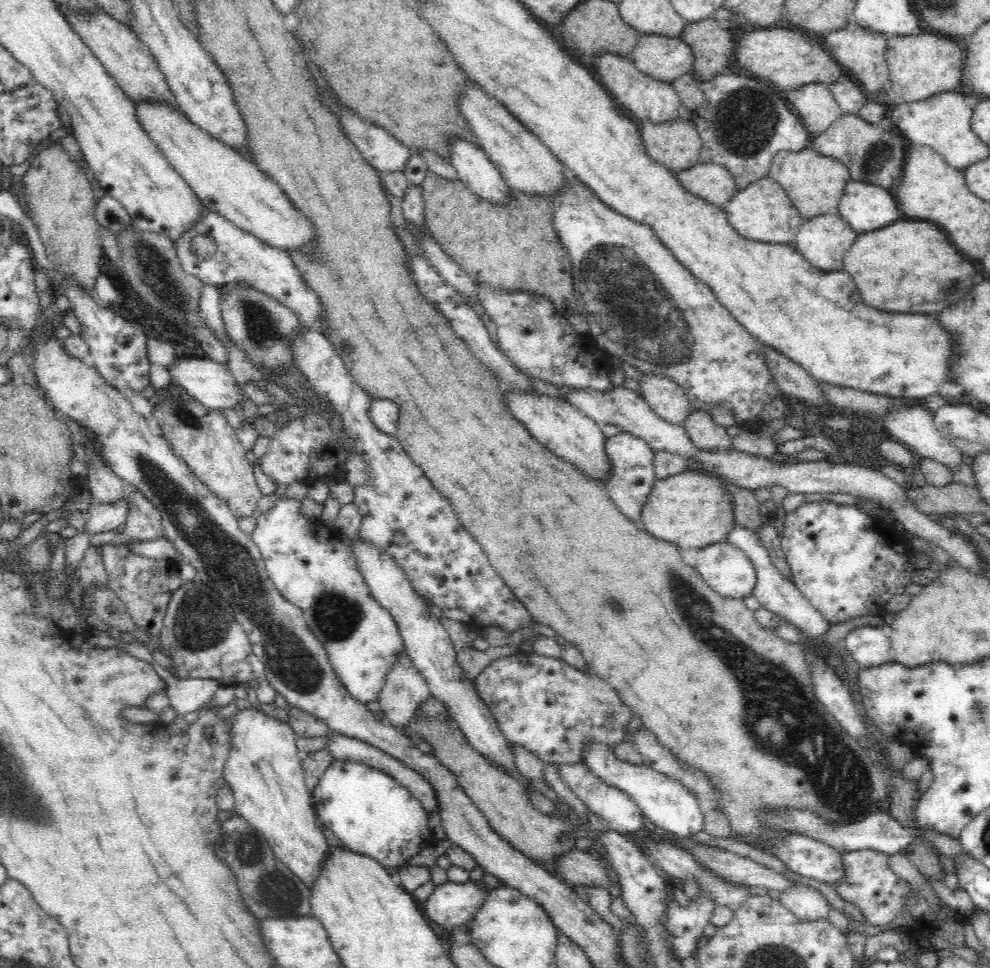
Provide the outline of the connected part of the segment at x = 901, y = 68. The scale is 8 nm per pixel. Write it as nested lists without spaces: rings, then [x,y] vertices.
[[[943,35],[892,36],[888,38],[885,59],[889,70],[887,90],[904,102],[920,102],[939,94],[954,91],[961,84],[965,52],[960,44]]]

